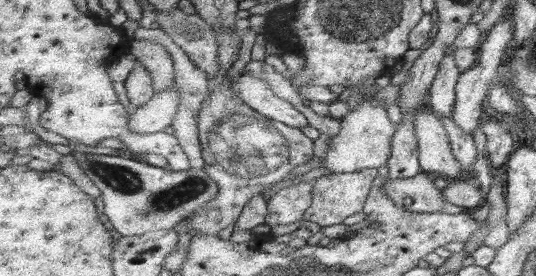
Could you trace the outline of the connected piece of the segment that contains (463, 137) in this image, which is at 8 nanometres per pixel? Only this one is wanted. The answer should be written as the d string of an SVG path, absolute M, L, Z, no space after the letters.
M436 115L442 119L446 130L449 133L449 140L453 146L453 154L455 158L461 162L462 169L472 169L476 160L478 160L478 148L474 144L474 138L463 132L462 128L452 120L451 116Z

